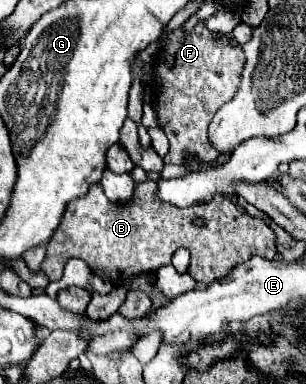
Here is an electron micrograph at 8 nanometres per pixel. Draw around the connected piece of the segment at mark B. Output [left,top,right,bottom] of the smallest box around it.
[41,179,281,285]

